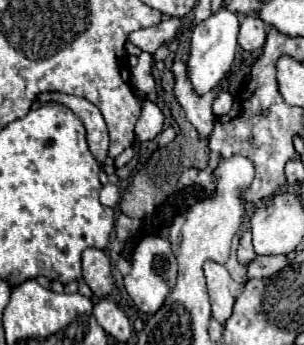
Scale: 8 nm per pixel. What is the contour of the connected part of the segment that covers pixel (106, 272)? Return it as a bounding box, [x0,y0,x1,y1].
[83,248,113,298]

